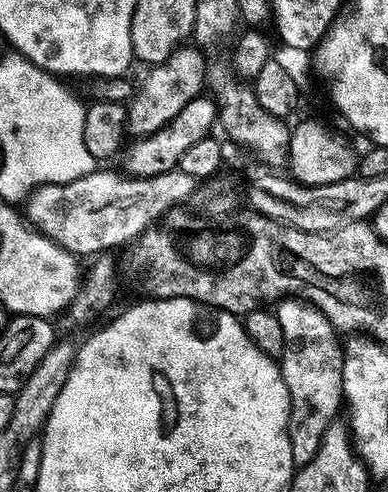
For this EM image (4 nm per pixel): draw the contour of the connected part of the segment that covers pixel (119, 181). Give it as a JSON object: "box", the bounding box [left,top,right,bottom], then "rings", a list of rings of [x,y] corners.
{"box":[25,169,196,257],"rings":[[[96,169],[76,181],[38,187],[25,200],[25,218],[35,231],[46,235],[65,251],[71,251],[76,257],[95,257],[102,251],[113,252],[116,247],[133,244],[167,211],[185,204],[182,202],[193,193],[194,185],[196,189],[196,179],[179,169],[147,179],[122,175]]]}

